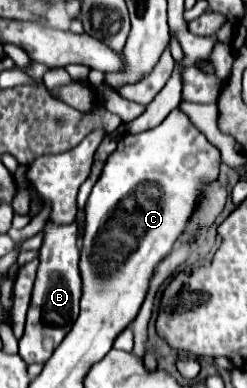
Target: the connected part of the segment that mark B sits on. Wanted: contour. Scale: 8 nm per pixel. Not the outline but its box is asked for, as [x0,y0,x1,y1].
[18,222,82,362]

